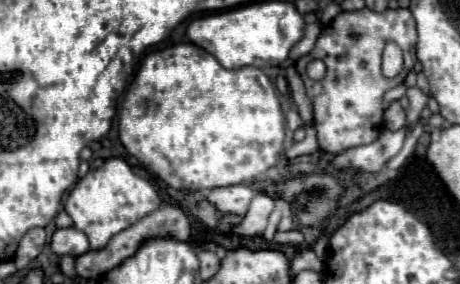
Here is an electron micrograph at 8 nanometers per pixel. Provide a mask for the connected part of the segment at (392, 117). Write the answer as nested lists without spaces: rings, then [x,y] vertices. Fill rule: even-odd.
[[[398,101],[392,103],[390,109],[384,113],[384,127],[390,131],[398,131],[404,127],[404,109]]]

